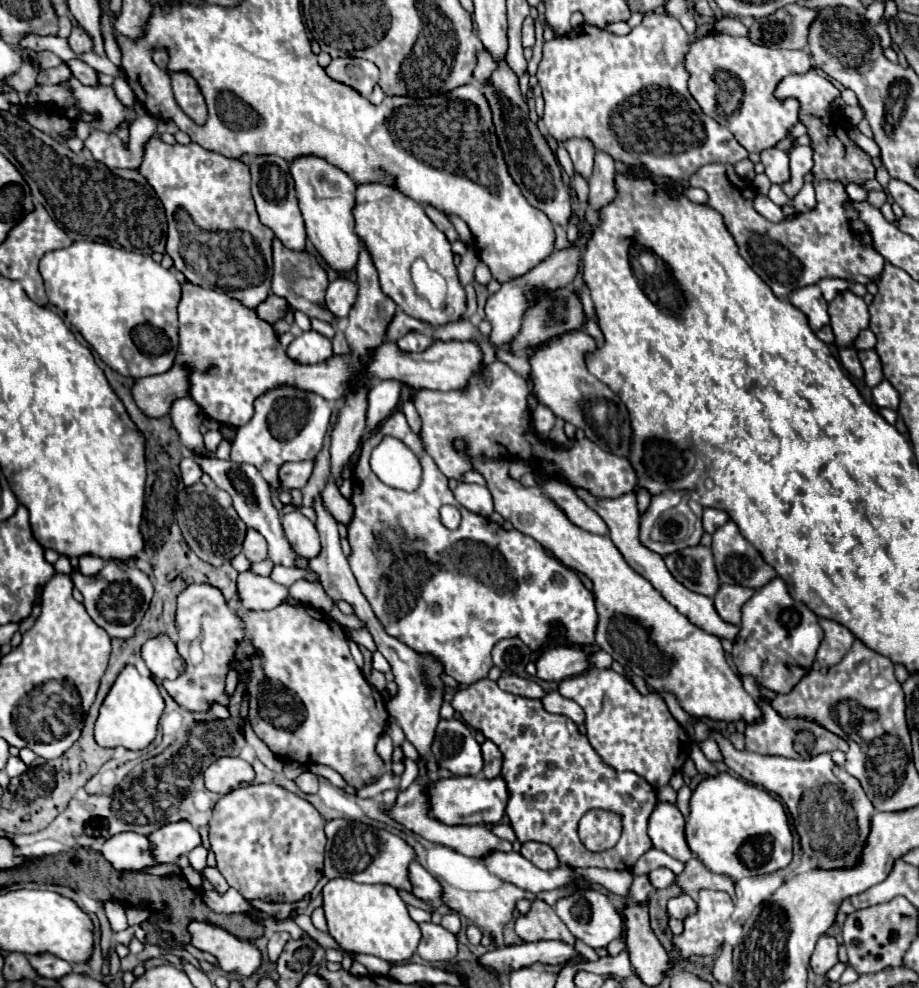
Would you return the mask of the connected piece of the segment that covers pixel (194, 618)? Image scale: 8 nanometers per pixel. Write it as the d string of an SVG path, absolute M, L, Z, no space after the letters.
M190 584L178 596L176 624L180 634L176 646L180 656L186 660L186 670L175 680L164 680L164 688L180 706L192 712L206 712L212 702L226 706L228 698L224 694L224 680L234 656L234 646L242 638L242 620L228 610L218 588L208 584Z

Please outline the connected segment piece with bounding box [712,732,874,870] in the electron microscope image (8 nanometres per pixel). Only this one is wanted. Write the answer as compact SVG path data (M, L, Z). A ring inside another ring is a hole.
M714 732L712 738L720 744L720 750L724 754L724 762L740 774L746 782L752 782L778 798L786 804L796 834L800 836L800 846L806 856L810 856L818 868L854 868L860 864L860 852L864 850L864 844L868 840L870 832L870 820L874 814L874 806L868 800L866 792L862 790L860 782L848 774L842 766L838 766L830 754L812 756L808 760L792 760L782 756L762 756L746 750L736 750L726 738L720 736L720 732ZM840 790L840 806L834 816L832 804L828 802L828 792Z

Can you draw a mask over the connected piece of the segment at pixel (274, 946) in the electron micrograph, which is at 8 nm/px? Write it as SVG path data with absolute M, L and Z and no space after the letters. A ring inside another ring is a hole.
M274 932L274 934L270 934L270 940L268 940L268 958L270 958L270 962L278 960L278 956L284 950L284 944L288 940L290 940L288 932Z

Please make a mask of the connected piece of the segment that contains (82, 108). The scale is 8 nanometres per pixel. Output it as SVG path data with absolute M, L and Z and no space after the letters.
M74 76L62 82L62 86L68 88L74 98L74 106L66 110L68 120L76 120L76 114L86 112L94 116L94 120L90 122L92 128L112 134L116 134L122 124L132 124L132 110L118 100L110 86L86 86L80 84L80 80L76 80Z

